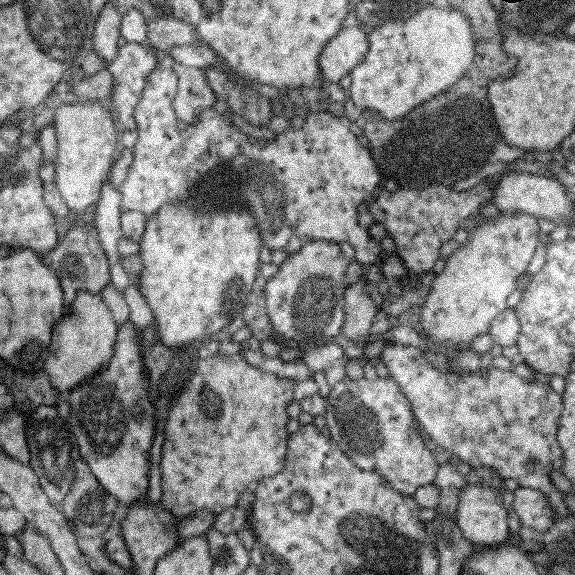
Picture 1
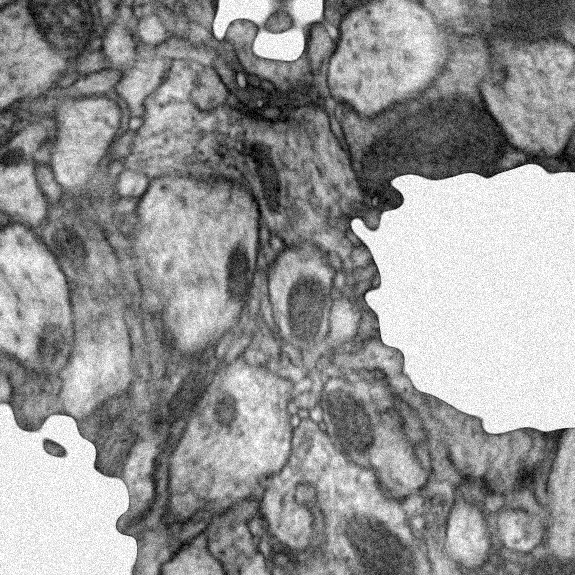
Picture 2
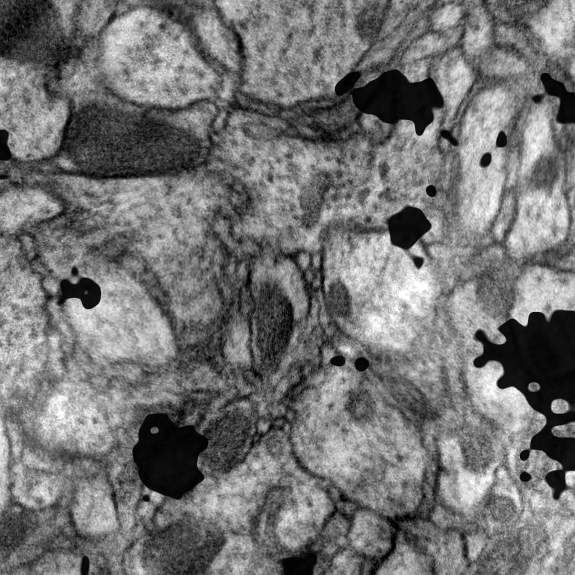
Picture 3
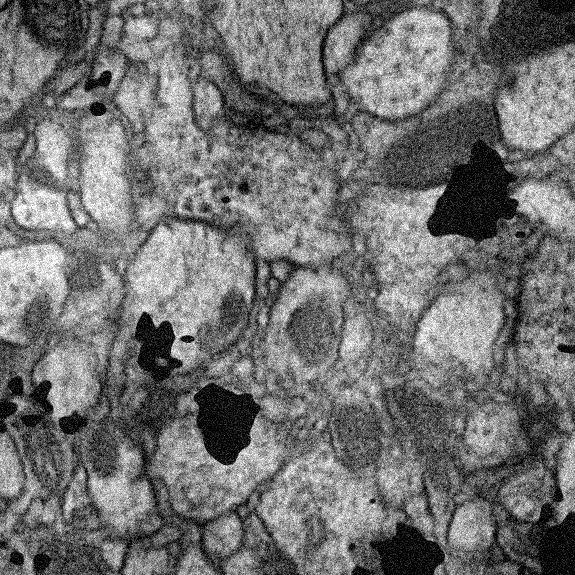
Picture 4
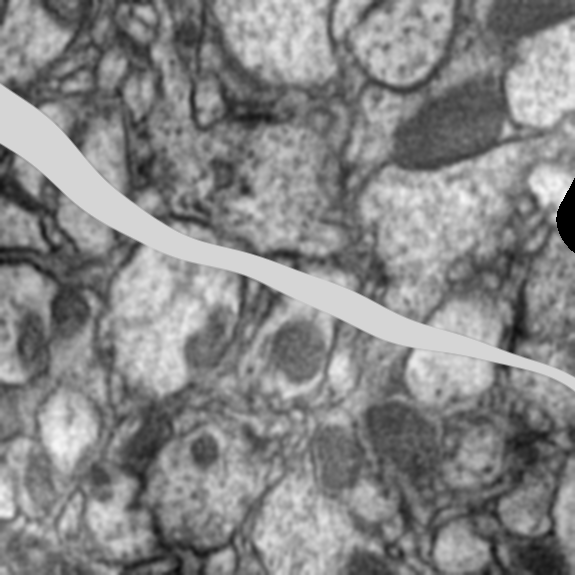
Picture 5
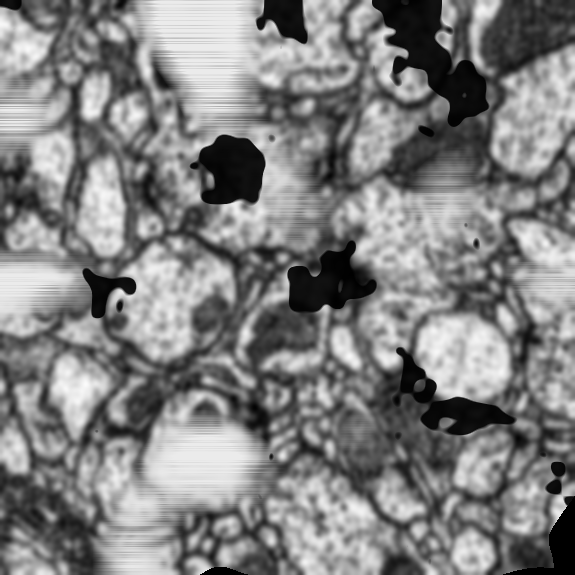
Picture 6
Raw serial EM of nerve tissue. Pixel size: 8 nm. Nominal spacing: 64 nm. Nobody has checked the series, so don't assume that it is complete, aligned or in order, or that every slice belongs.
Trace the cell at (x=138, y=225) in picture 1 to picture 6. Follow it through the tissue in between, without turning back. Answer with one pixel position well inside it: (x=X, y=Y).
(x=148, y=226)

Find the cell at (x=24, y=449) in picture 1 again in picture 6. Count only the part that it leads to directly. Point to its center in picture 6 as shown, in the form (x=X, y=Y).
(x=14, y=451)

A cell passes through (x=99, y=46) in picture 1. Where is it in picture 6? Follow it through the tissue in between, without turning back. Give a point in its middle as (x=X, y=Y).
(x=95, y=92)

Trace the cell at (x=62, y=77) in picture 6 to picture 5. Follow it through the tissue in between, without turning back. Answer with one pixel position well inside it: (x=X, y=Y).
(x=92, y=55)

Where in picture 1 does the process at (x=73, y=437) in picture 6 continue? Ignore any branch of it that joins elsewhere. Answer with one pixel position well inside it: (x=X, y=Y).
(x=82, y=344)

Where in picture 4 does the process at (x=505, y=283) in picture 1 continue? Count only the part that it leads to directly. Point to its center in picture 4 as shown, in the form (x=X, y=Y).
(x=461, y=328)

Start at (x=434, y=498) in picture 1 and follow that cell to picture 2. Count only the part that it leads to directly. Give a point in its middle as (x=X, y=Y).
(x=413, y=506)

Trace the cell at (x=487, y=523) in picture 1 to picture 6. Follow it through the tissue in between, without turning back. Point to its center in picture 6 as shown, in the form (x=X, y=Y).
(x=474, y=554)

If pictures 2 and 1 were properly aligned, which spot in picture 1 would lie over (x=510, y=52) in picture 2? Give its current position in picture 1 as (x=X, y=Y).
(x=520, y=53)

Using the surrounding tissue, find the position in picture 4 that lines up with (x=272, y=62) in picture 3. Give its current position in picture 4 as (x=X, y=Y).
(x=296, y=57)

